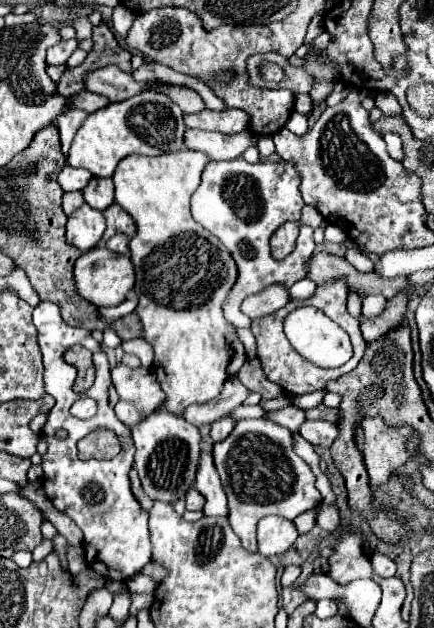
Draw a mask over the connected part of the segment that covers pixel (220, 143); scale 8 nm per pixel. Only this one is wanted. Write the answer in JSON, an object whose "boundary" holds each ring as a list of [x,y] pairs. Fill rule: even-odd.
{"boundary":[[[187,129],[185,131],[185,147],[195,151],[205,151],[213,161],[223,159],[237,159],[249,145],[257,143],[257,135],[249,129],[237,135],[223,135],[215,131],[201,131],[201,129]]]}

